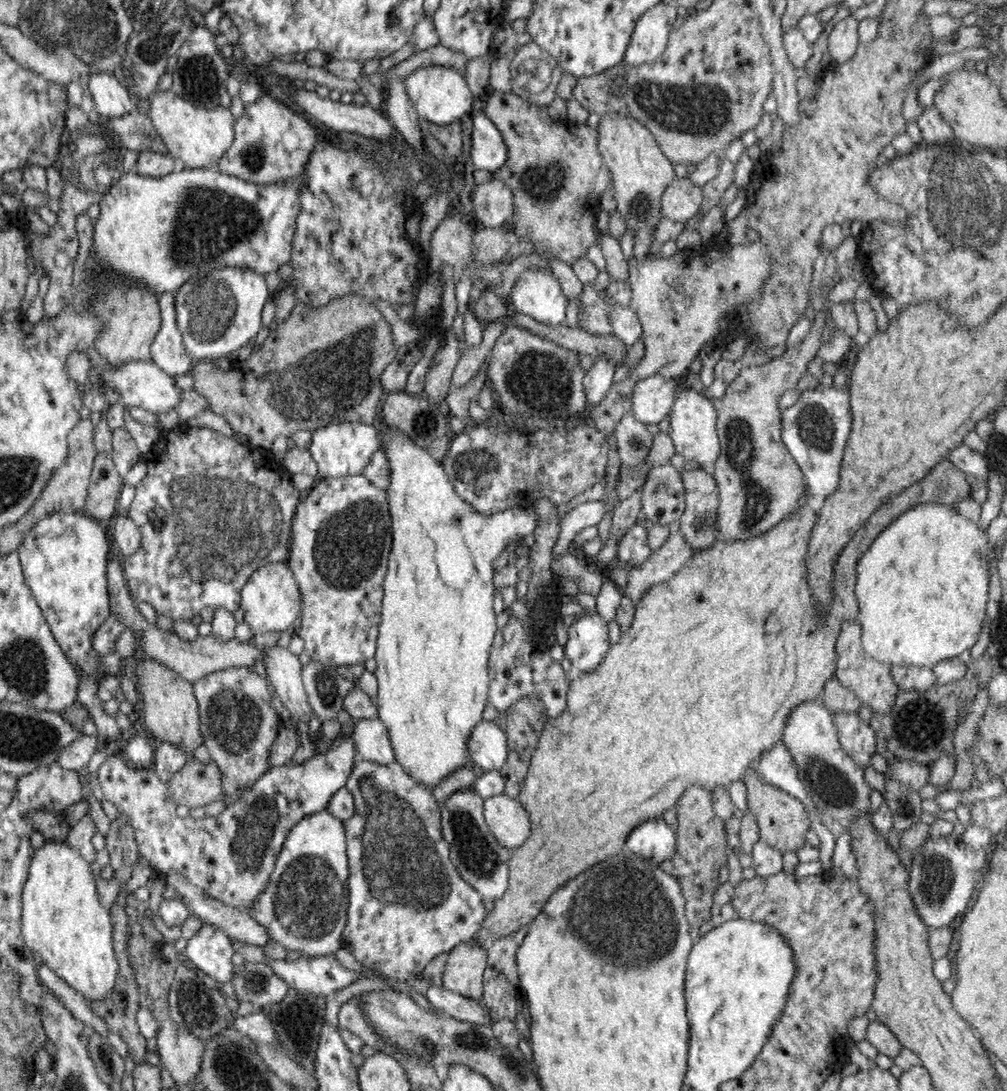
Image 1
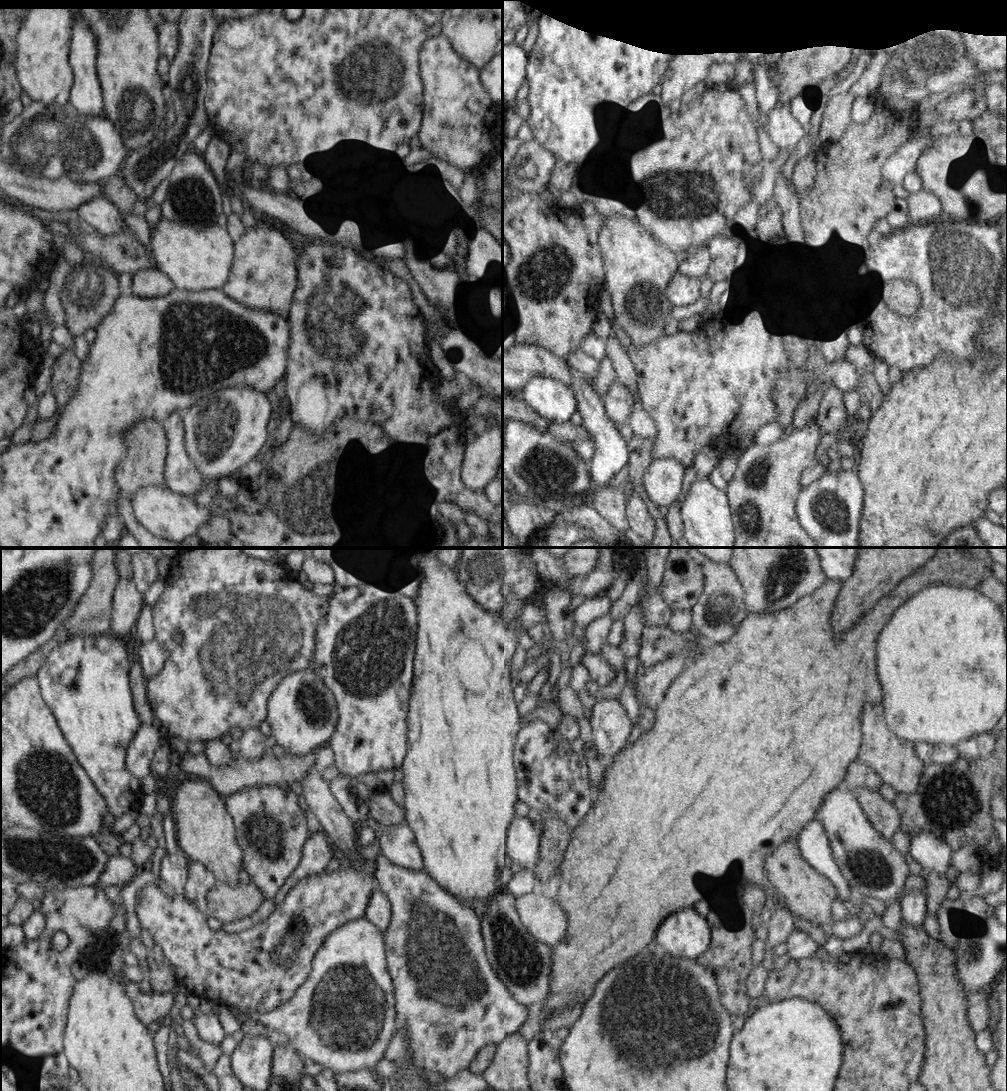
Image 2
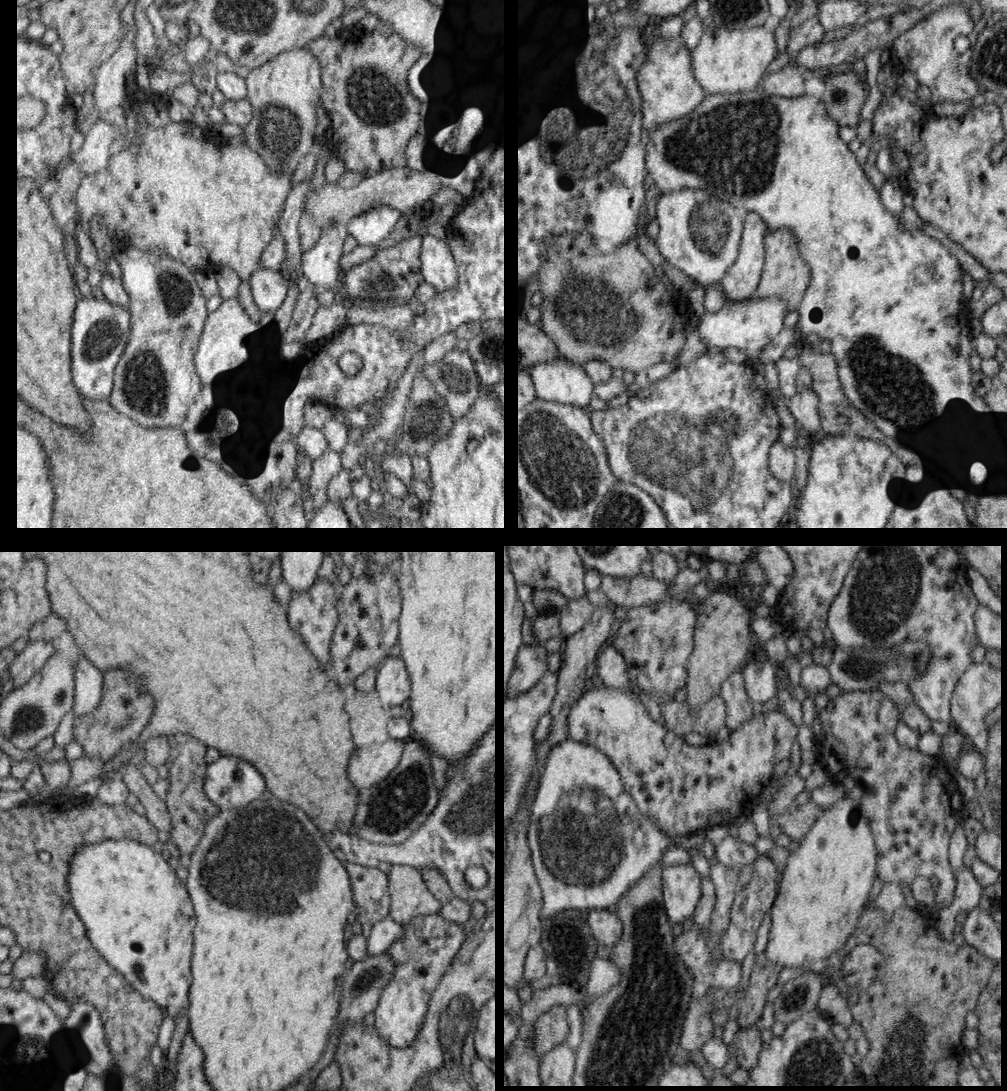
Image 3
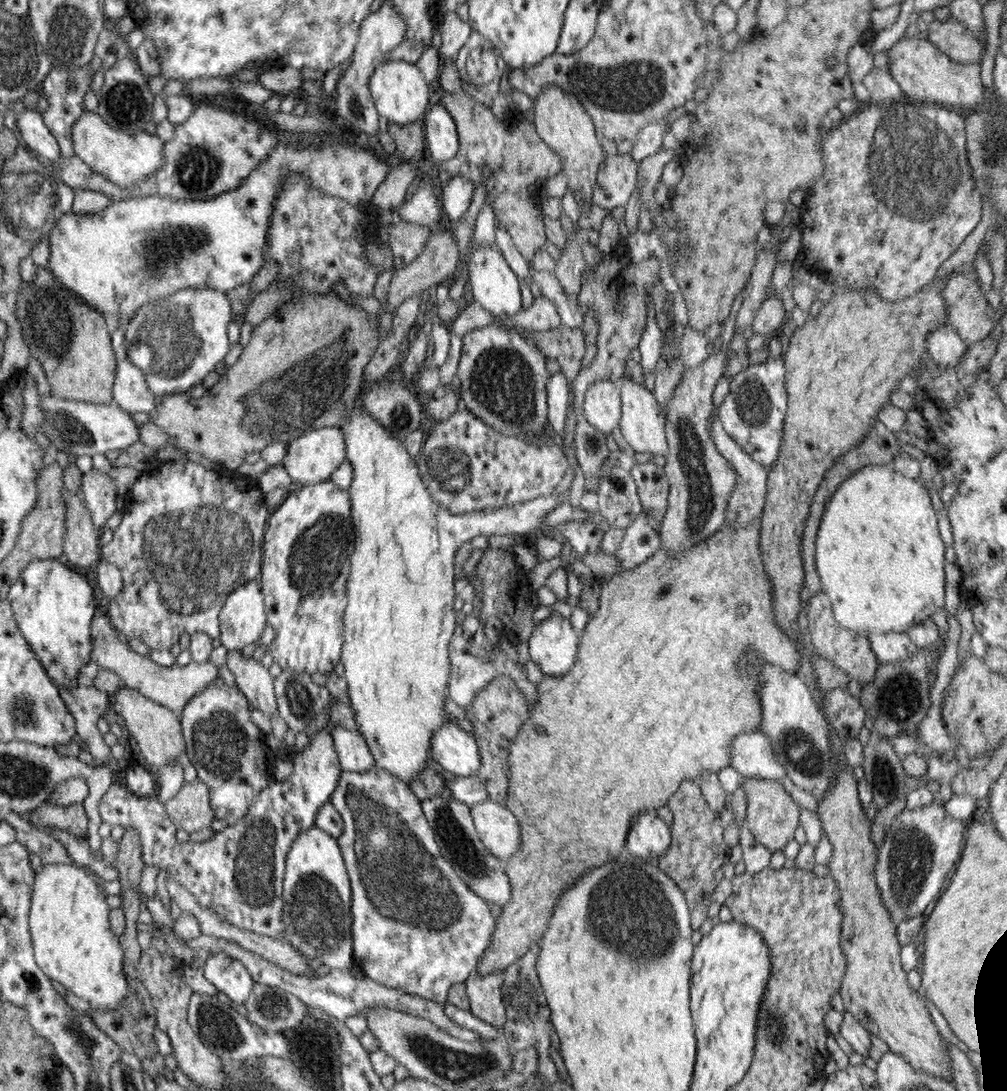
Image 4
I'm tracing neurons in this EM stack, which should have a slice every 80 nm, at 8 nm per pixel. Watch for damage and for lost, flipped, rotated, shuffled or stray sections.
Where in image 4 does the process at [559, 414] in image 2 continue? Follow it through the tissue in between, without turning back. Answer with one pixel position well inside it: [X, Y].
[492, 282]

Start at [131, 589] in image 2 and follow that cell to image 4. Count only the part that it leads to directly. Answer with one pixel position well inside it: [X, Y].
[82, 547]

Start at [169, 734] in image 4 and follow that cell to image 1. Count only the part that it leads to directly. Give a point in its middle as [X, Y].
[173, 715]

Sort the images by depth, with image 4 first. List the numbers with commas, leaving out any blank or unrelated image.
4, 1, 2, 3

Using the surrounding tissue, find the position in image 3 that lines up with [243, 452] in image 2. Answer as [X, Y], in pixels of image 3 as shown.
[683, 258]

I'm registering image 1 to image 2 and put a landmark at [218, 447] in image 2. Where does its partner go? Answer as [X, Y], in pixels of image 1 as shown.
[214, 329]

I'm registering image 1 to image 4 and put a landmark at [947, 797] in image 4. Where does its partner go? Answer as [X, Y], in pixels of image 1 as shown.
[966, 823]

